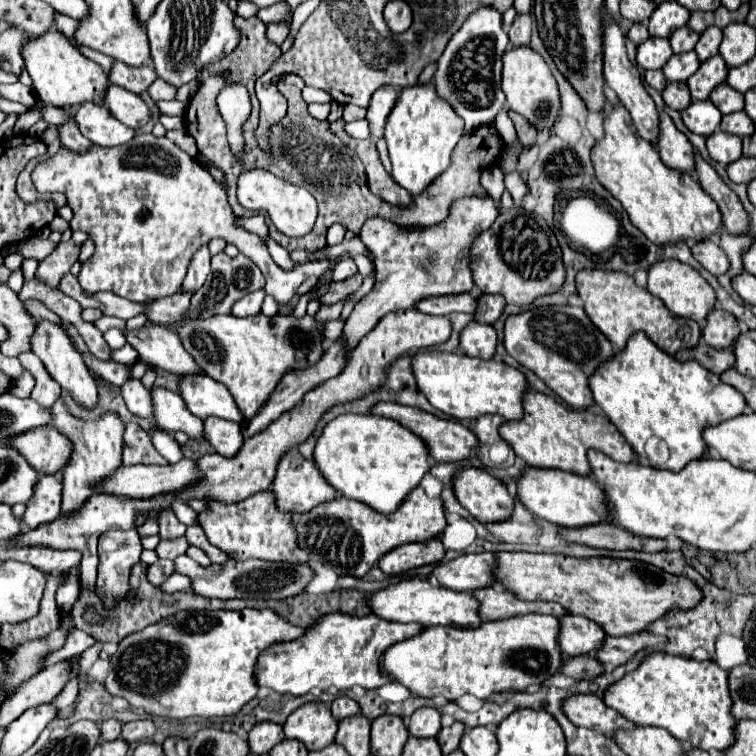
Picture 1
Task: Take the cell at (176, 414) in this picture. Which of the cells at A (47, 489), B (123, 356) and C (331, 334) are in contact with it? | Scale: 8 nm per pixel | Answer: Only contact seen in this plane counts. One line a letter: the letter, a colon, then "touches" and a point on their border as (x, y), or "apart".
A: apart
B: apart
C: apart

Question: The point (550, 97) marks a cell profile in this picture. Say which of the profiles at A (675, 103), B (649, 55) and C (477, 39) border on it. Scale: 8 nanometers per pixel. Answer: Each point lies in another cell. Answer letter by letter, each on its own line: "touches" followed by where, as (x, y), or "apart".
A: apart
B: apart
C: touches (501, 78)

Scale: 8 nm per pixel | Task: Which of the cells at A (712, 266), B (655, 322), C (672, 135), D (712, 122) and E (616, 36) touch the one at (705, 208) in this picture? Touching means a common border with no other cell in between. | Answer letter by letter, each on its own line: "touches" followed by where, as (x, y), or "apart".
A: touches (703, 240)
B: apart
C: touches (670, 167)
D: apart
E: touches (635, 126)

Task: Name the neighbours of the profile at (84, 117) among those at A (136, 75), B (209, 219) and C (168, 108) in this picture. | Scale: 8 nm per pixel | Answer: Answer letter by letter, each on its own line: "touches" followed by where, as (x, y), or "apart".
A: apart
B: touches (117, 146)
C: apart

